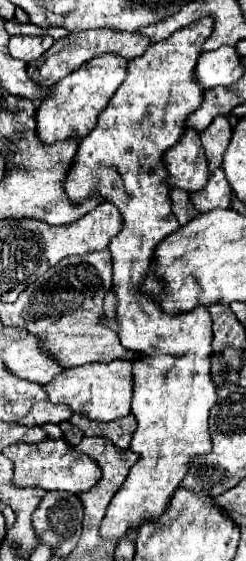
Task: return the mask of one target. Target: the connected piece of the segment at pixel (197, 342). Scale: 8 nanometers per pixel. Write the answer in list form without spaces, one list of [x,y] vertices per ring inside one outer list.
[[[213,18],[197,20],[169,38],[153,42],[141,56],[131,58],[127,66],[127,78],[117,88],[105,112],[99,114],[97,126],[85,138],[81,138],[79,152],[67,174],[67,194],[73,202],[81,202],[93,192],[99,192],[107,202],[113,202],[123,214],[123,230],[111,240],[109,252],[113,260],[113,294],[117,298],[115,320],[119,326],[121,344],[129,350],[143,354],[141,360],[133,362],[133,402],[131,412],[137,418],[137,430],[131,440],[131,450],[139,452],[137,464],[131,468],[123,488],[113,496],[107,514],[101,522],[99,534],[103,540],[123,540],[141,524],[159,520],[171,506],[173,494],[189,472],[189,466],[195,456],[209,454],[211,436],[207,428],[207,416],[213,404],[217,402],[215,384],[211,380],[211,340],[213,340],[213,320],[205,306],[197,306],[181,314],[165,314],[157,298],[139,290],[145,278],[151,274],[155,260],[155,248],[161,244],[165,234],[173,234],[181,228],[173,210],[171,210],[171,186],[167,180],[167,170],[163,168],[163,154],[173,148],[185,130],[185,120],[195,112],[203,102],[203,88],[197,82],[195,66],[203,52],[203,42],[213,32]]]

